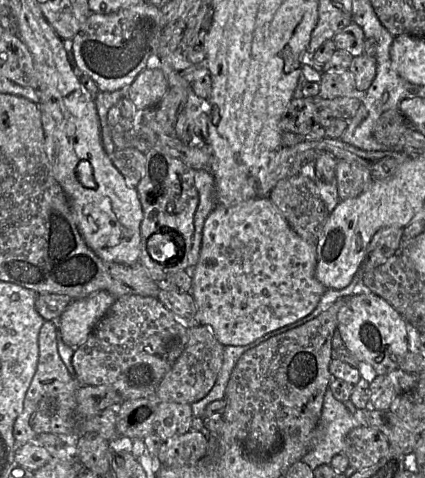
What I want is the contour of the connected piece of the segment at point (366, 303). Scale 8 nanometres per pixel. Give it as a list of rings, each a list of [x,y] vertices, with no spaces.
[[[360,290],[345,299],[338,311],[337,331],[345,347],[360,361],[373,367],[377,375],[394,372],[409,352],[408,324],[383,298],[367,290]]]

